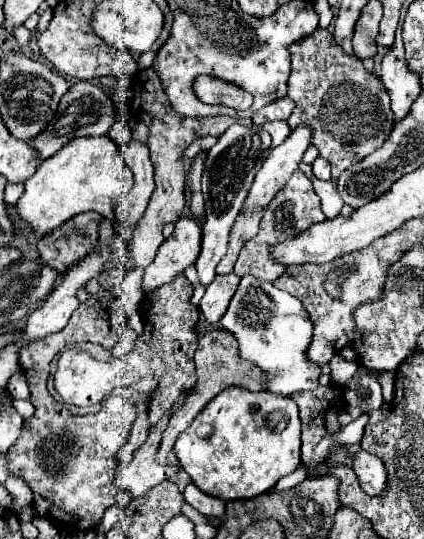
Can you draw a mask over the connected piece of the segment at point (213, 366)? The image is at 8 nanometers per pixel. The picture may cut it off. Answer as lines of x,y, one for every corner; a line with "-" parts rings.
211,329
207,333
201,333
199,345
197,345
197,351
195,351
195,365
197,365
197,377
199,377
197,379
197,387
187,397
187,401
183,403
183,407
171,417
169,427
163,433
163,441
161,441
161,449
159,449
159,463
161,465
165,465
165,463
169,463
173,459
169,453
173,449
175,439
179,437
181,431
185,431
191,425
191,421
197,417
197,413
215,395
219,395
223,389
227,389
231,385
243,387
247,391
263,391
263,387
265,387
265,375
255,365
251,365
249,361
243,361
239,357
239,353
237,353
237,341
227,331
223,331
223,329

